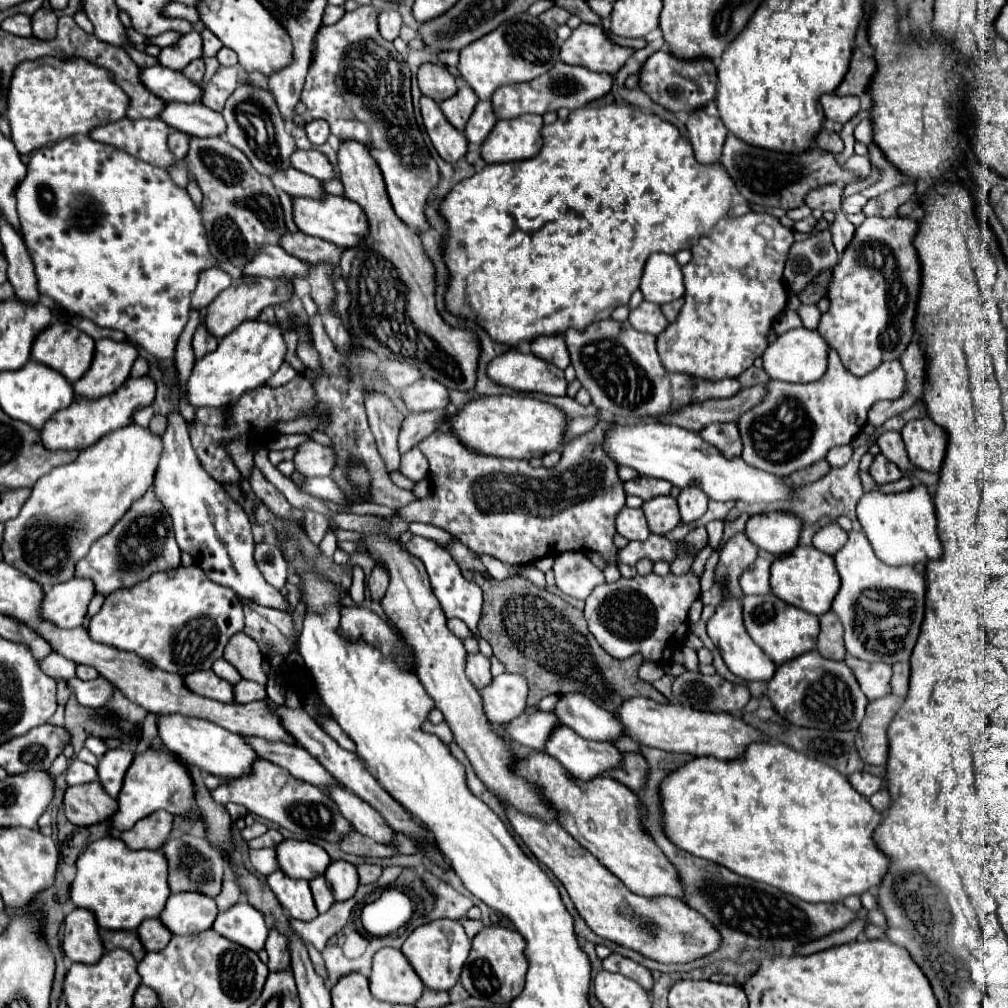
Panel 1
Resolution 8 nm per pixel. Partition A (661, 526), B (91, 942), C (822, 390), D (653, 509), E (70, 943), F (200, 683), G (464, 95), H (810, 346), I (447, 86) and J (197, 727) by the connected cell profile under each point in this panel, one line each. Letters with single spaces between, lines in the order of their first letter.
A D
B E
C
F
G
H
I
J

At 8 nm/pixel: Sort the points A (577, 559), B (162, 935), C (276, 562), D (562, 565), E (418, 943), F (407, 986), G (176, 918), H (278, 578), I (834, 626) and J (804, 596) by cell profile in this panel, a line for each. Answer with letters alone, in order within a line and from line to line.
A D
B
C H
E
F
G
I
J

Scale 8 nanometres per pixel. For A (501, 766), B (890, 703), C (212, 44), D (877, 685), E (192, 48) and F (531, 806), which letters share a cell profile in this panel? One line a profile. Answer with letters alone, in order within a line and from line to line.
A F
B
C
D
E

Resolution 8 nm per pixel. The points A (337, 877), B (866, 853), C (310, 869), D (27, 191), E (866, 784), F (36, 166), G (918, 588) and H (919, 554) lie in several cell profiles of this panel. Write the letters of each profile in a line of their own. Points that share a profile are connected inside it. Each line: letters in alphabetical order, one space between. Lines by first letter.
A
B
C
D F
E
G
H

